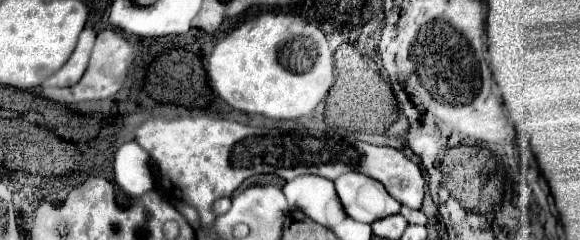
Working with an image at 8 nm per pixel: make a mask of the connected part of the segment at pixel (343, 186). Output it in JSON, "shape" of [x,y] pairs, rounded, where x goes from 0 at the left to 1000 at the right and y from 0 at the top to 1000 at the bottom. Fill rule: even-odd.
{"shape":[[[595,717],[578,750],[581,817],[595,883],[616,925],[647,925],[671,892],[684,892],[691,850],[671,817],[657,758],[626,733],[622,717]]]}

